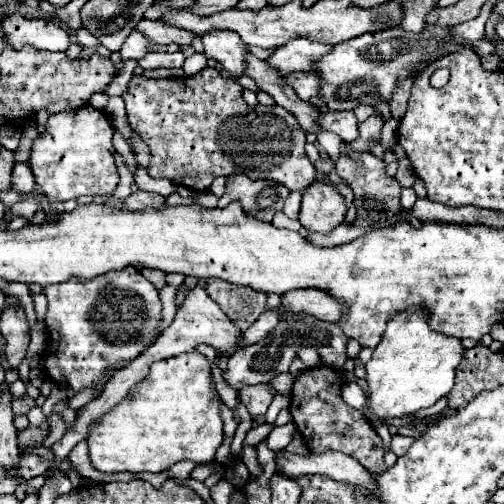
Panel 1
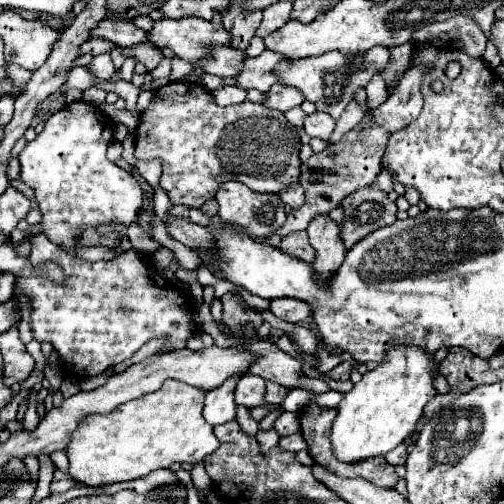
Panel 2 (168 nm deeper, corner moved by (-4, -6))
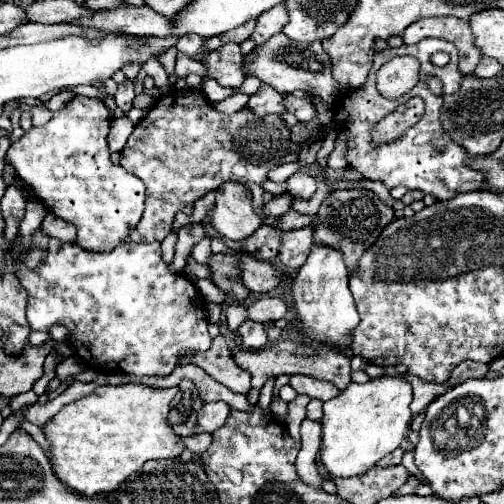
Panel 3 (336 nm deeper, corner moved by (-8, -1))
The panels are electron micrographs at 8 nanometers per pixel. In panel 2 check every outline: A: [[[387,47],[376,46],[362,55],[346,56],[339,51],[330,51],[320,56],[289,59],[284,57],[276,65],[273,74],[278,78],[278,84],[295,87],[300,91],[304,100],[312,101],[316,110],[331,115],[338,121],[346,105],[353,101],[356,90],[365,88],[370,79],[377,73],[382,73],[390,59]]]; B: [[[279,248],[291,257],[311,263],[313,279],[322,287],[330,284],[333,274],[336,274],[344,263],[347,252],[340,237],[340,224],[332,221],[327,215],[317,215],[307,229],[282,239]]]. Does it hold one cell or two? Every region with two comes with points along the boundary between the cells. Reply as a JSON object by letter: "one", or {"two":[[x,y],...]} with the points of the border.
{"A":"one","B":{"two":[[305,230],[308,242],[314,252],[314,258],[311,262]]}}

